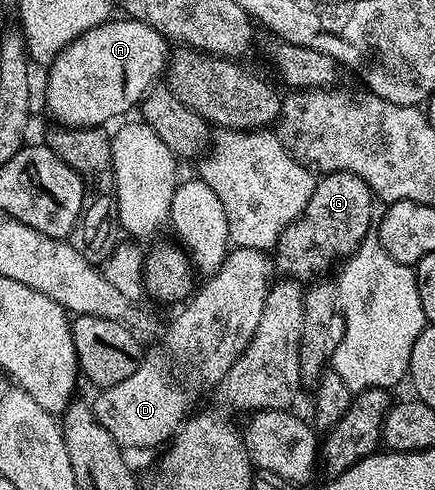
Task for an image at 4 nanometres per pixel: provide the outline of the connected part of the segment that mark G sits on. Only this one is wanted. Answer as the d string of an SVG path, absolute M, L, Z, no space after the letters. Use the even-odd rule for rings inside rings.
M330 171L323 178L317 182L305 211L281 234L275 245L274 267L281 276L297 281L315 280L323 276L320 275L323 271L331 269L335 259L344 261L355 253L368 231L373 230L374 196L366 181L349 171Z

